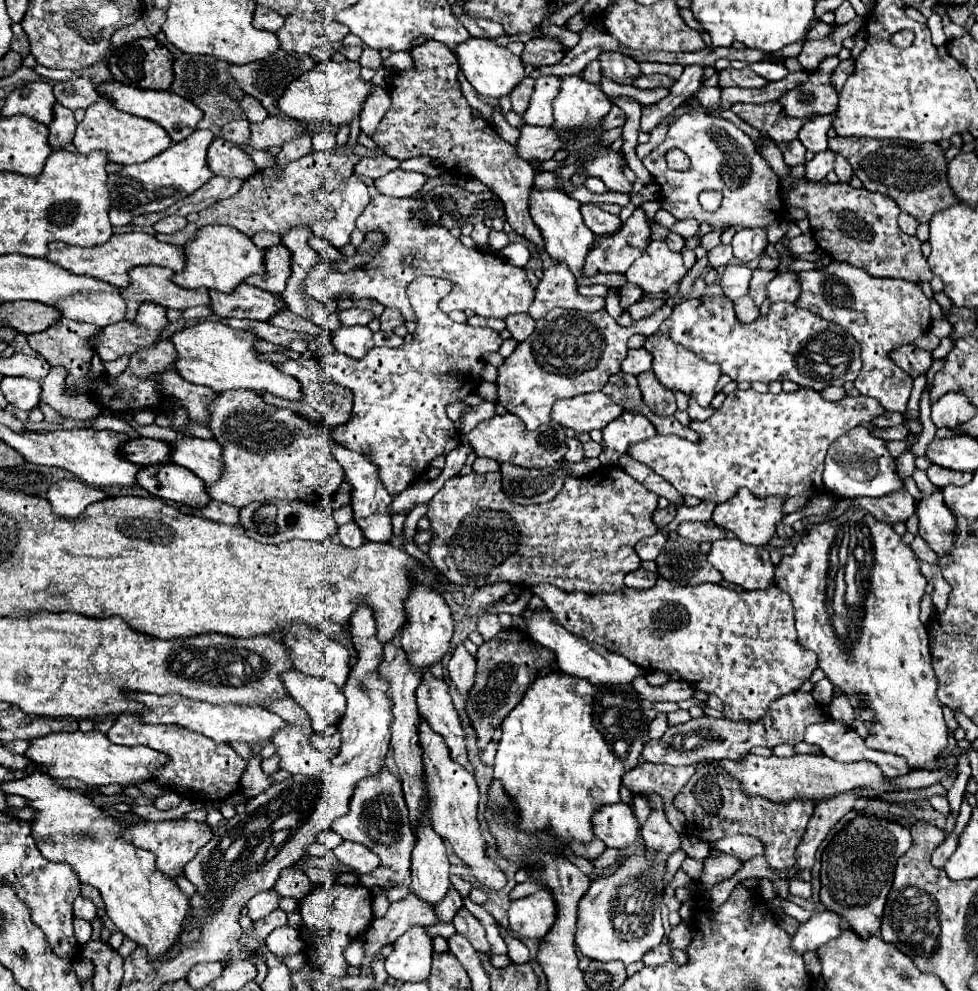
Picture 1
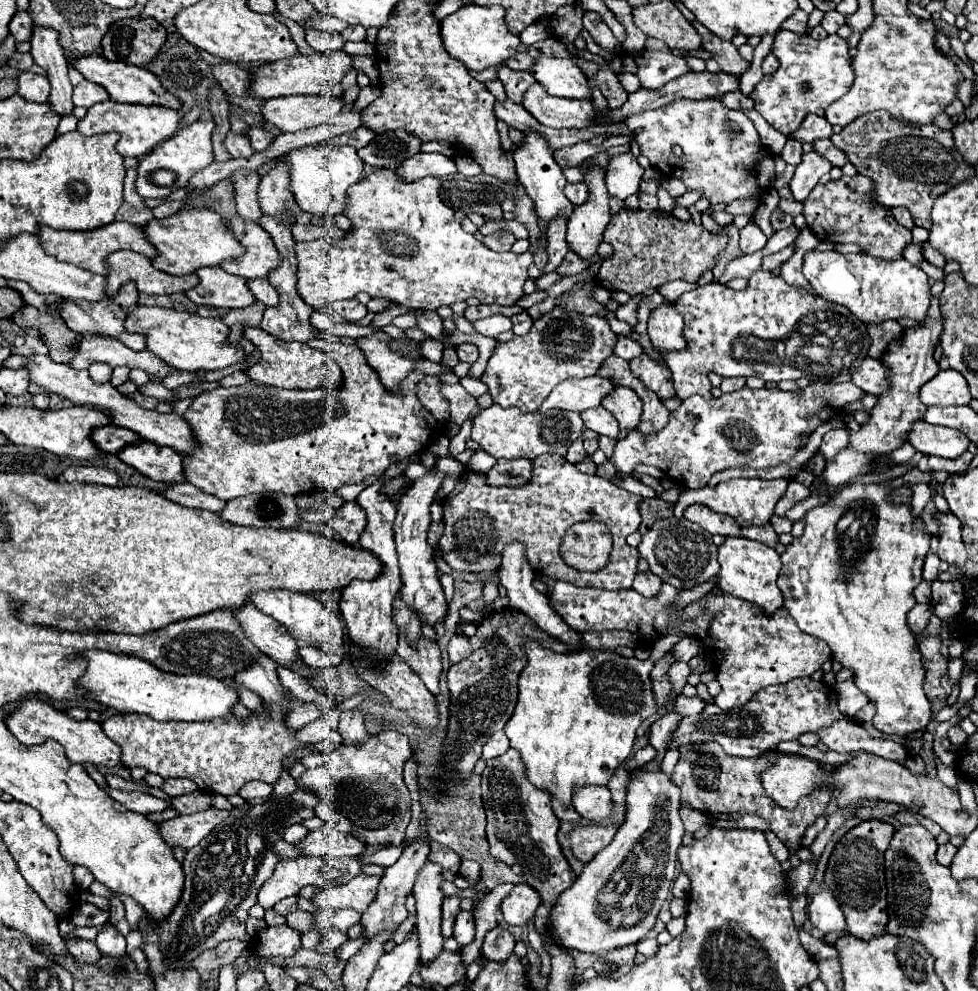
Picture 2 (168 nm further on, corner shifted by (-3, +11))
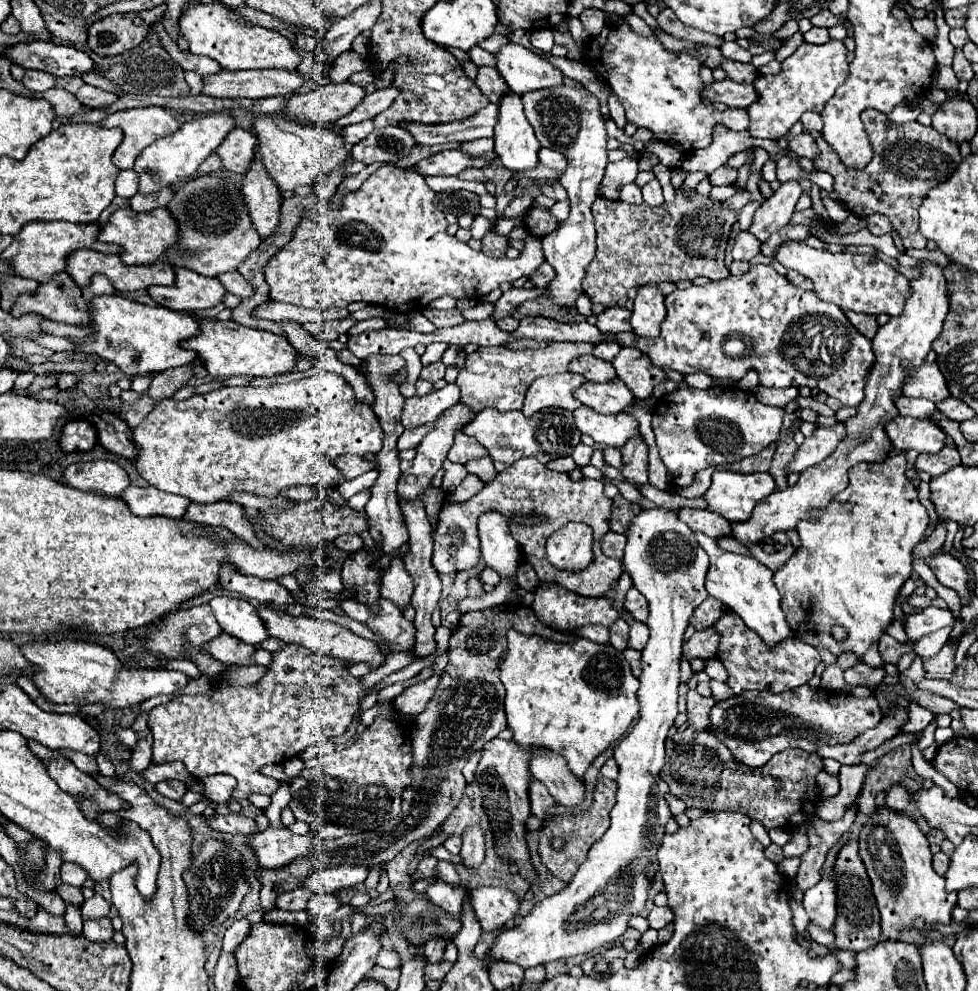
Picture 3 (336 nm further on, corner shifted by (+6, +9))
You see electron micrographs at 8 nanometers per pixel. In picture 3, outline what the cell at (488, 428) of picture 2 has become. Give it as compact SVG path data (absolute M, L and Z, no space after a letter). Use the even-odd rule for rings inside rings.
M483 409L475 419L463 429L465 435L475 437L487 451L493 461L511 465L523 457L535 457L541 463L549 463L563 455L571 455L575 445L581 441L581 431L575 427L573 411L567 409L541 409L533 417L525 417L521 411L495 411Z

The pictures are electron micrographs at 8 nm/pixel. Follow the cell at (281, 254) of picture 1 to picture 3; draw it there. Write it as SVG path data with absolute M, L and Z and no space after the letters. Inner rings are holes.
M195 177L195 181L187 181L175 191L167 209L179 229L179 239L167 255L167 261L175 267L185 267L205 277L217 277L235 271L261 243L261 237L247 215L247 207L243 207L239 183L233 177Z

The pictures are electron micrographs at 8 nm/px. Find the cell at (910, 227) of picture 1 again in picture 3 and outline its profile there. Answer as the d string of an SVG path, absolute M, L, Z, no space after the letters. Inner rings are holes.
M871 215L871 217L867 217L867 229L873 235L885 235L885 233L893 231L891 221L885 215Z

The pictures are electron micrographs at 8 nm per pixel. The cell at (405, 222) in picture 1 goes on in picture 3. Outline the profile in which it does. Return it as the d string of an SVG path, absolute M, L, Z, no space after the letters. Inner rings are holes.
M381 165L373 175L367 177L361 189L343 197L343 207L339 211L327 209L319 217L315 213L301 217L291 241L263 267L265 281L271 287L271 299L319 309L347 307L353 301L363 301L387 307L395 313L413 313L425 309L441 295L453 295L455 299L481 299L489 291L497 289L503 281L513 283L519 277L531 275L545 261L541 239L533 235L527 235L525 249L517 259L491 259L481 251L473 251L467 243L461 243L445 233L445 213L435 207L433 199L435 193L427 187L423 175Z

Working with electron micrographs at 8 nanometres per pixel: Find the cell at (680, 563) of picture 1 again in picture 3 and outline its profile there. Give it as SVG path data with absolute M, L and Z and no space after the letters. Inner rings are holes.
M653 507L635 515L625 531L627 547L623 569L629 573L633 587L649 601L649 641L643 649L643 673L639 689L639 721L627 737L615 747L615 761L619 765L617 803L611 809L611 827L599 839L587 861L579 867L573 881L559 893L539 901L519 925L505 929L495 939L485 957L485 969L491 961L517 963L523 969L545 965L549 961L587 955L593 949L605 949L615 943L627 929L627 921L639 915L647 901L651 881L645 877L649 859L657 855L663 827L671 819L665 793L669 785L659 777L665 765L665 737L675 723L679 659L683 633L697 605L705 601L705 575L709 569L707 553L697 545L693 531L679 521L675 511Z

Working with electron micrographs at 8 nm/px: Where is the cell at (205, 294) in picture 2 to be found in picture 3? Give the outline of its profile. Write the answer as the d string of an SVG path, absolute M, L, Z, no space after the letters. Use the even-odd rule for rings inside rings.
M175 269L175 283L169 287L147 287L147 295L157 303L173 311L193 313L209 309L221 303L225 289L219 287L217 279L199 275L189 269Z

